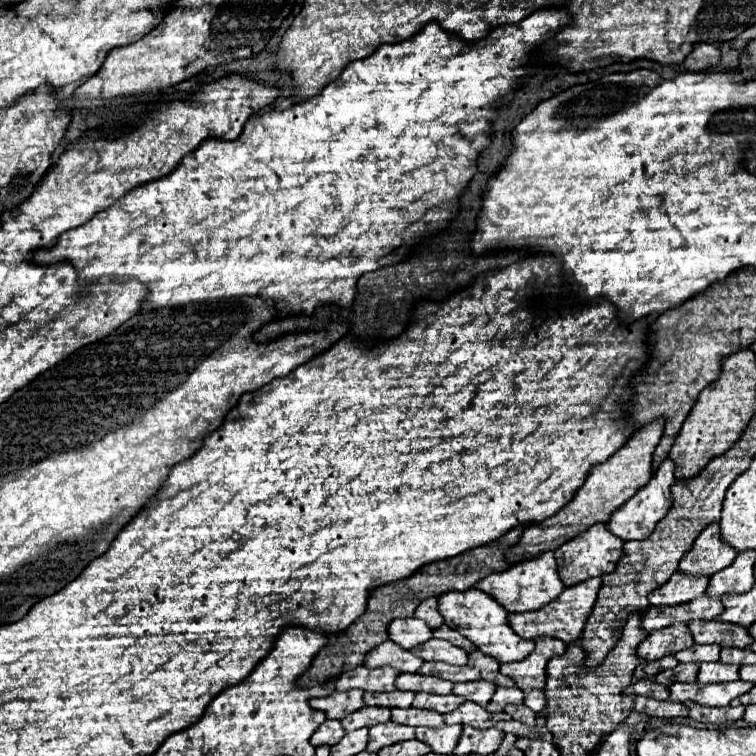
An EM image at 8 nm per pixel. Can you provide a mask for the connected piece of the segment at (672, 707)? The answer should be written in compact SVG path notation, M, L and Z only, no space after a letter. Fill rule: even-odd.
M635 698L633 710L637 710L639 714L647 714L653 718L677 718L677 716L687 716L689 710L679 704L679 702L655 702L653 698Z

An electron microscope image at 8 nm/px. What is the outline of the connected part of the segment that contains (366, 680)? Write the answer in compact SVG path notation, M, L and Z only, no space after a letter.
M357 666L355 670L341 674L335 680L335 690L367 690L367 692L393 692L395 690L395 678L399 672L391 670L389 666L383 668L365 668Z

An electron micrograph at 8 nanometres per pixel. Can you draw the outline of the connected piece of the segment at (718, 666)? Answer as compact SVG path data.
M705 662L699 666L699 684L717 684L739 680L739 666L723 666L721 662Z

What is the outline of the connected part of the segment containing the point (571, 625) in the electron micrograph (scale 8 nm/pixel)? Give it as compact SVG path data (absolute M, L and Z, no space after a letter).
M591 578L591 580L579 582L579 584L571 586L571 588L565 588L553 602L549 602L547 606L543 606L539 610L509 614L507 616L509 626L513 628L513 632L517 632L525 640L533 640L537 636L551 636L551 638L557 638L557 640L561 640L565 644L577 642L581 638L583 626L585 626L585 622L587 622L587 618L589 618L589 614L593 610L599 586L601 586L601 578Z

